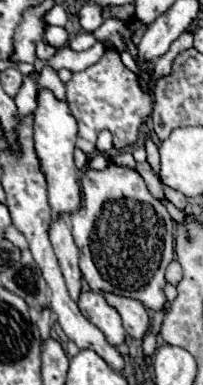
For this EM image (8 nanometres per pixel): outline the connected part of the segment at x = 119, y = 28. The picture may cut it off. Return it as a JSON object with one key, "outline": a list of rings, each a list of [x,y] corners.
{"outline":[[[108,19],[104,21],[94,33],[92,33],[98,41],[110,41],[114,43],[118,49],[126,49],[126,41],[130,39],[130,31],[126,27],[124,21],[118,21],[118,19]]]}

